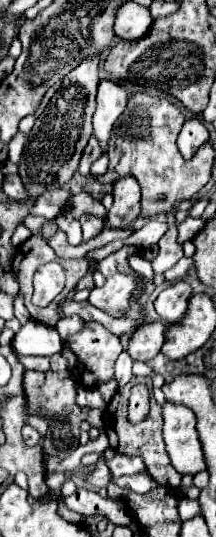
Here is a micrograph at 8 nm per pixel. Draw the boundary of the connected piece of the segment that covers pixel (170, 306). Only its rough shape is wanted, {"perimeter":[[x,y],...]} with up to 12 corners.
{"perimeter":[[183,280],[165,288],[155,310],[175,324],[187,312],[191,286]]}

